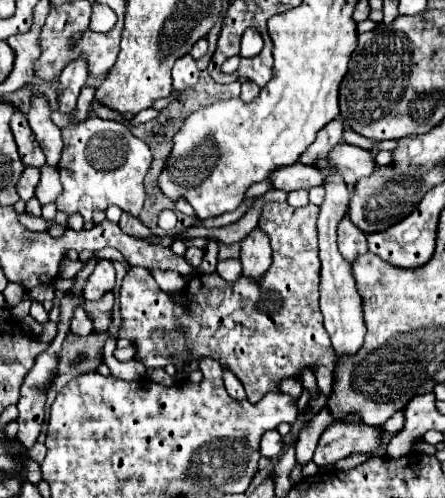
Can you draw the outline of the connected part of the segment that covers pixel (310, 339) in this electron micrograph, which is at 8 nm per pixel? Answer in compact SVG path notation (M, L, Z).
M265 202L259 228L269 236L273 248L273 264L259 282L241 276L233 283L213 274L197 274L187 290L187 308L179 308L151 278L147 268L133 266L121 286L121 316L123 324L119 338L127 338L137 346L137 360L147 368L159 368L167 364L187 364L203 356L211 356L221 364L227 364L235 376L243 382L247 400L259 402L267 392L279 390L279 382L285 378L299 376L303 368L311 368L317 376L317 386L321 394L331 394L333 370L337 364L335 350L323 328L323 316L319 312L319 248L317 248L317 216L319 206L309 204L305 208L293 208L287 202Z

